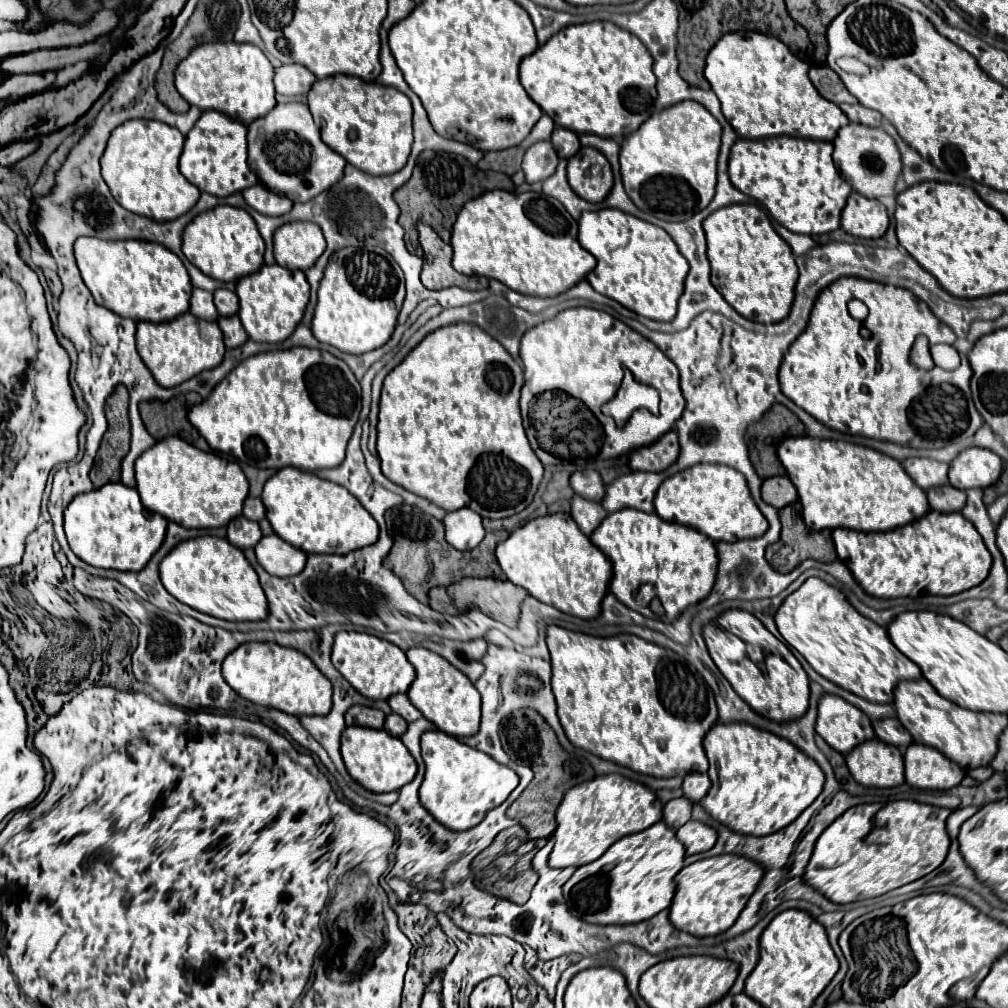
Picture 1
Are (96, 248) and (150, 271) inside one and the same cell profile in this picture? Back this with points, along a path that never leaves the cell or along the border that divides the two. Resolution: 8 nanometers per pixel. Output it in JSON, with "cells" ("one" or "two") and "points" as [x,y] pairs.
{"cells":"one","points":[[149,268]]}

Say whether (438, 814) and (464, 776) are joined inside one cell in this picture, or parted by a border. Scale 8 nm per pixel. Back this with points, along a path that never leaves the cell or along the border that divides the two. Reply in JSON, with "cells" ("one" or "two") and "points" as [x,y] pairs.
{"cells":"one","points":[[452,793]]}

